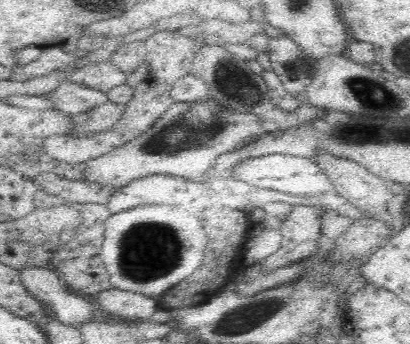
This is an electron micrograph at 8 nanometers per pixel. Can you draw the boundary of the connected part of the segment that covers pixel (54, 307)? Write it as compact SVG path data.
M47 265L43 267L27 266L19 269L21 281L26 290L34 298L42 301L42 305L49 312L50 317L72 326L80 326L88 321L106 318L103 310L98 307L91 297L83 294L76 294L65 287L64 282L59 278L55 270L51 270Z

